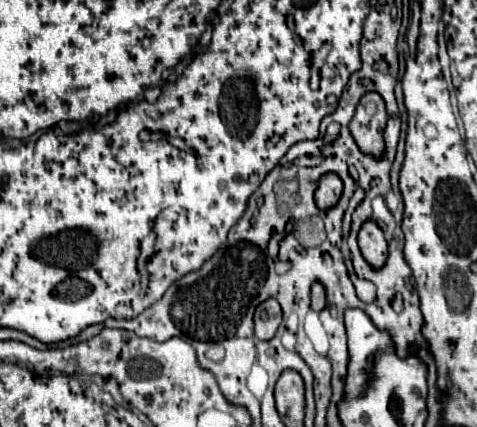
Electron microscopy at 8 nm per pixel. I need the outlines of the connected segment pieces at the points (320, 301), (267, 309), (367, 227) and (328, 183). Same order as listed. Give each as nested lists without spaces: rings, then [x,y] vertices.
[[[320,282],[312,284],[312,310],[320,312],[326,304],[326,296],[324,296],[324,286]]]
[[[274,298],[264,300],[254,312],[254,334],[258,340],[270,340],[282,322],[280,304]]]
[[[366,220],[358,232],[358,246],[374,268],[384,266],[386,256],[388,256],[388,242],[384,238],[384,232],[378,228],[374,220]]]
[[[324,174],[320,180],[318,180],[318,188],[314,192],[314,200],[316,200],[316,206],[320,210],[328,210],[332,208],[342,196],[342,180],[338,178],[338,174]]]

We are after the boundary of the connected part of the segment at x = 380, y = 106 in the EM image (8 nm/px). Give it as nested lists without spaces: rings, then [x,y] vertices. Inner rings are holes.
[[[368,92],[362,96],[360,104],[356,106],[356,114],[350,122],[350,132],[356,140],[356,144],[360,146],[362,152],[372,154],[372,156],[380,156],[384,152],[384,126],[386,126],[386,108],[384,108],[384,100],[378,92]],[[374,102],[376,104],[376,112],[368,114],[366,112],[366,104]]]

